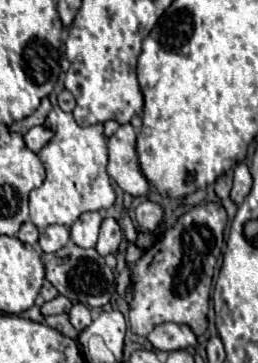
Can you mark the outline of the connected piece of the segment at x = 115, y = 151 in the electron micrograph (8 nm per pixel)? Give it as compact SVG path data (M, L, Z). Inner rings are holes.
M121 124L119 130L107 138L109 148L107 174L117 182L117 186L123 192L131 196L145 196L149 184L137 162L135 134L137 132L131 124Z

